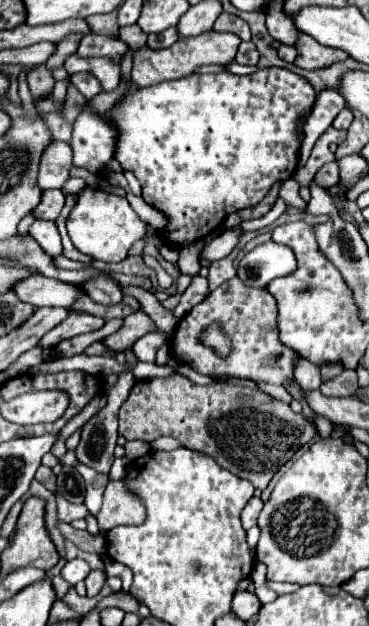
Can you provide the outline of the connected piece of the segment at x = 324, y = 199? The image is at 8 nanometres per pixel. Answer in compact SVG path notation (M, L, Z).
M314 181L310 183L310 195L312 195L312 199L308 201L306 211L314 213L314 215L326 213L326 215L330 215L330 217L336 217L336 215L338 215L338 209L336 209L336 205L332 203L332 197L328 195L328 191L322 189L320 185L316 185Z

